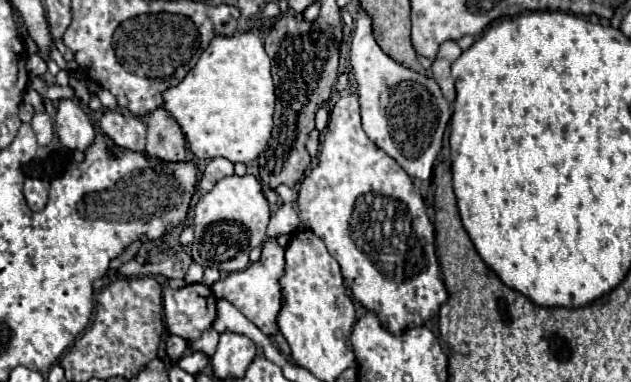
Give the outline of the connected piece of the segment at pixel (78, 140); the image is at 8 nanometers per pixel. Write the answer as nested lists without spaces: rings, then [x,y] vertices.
[[[62,99],[54,121],[56,121],[56,133],[60,137],[60,143],[72,151],[86,151],[96,139],[96,129],[90,117],[74,101]]]

